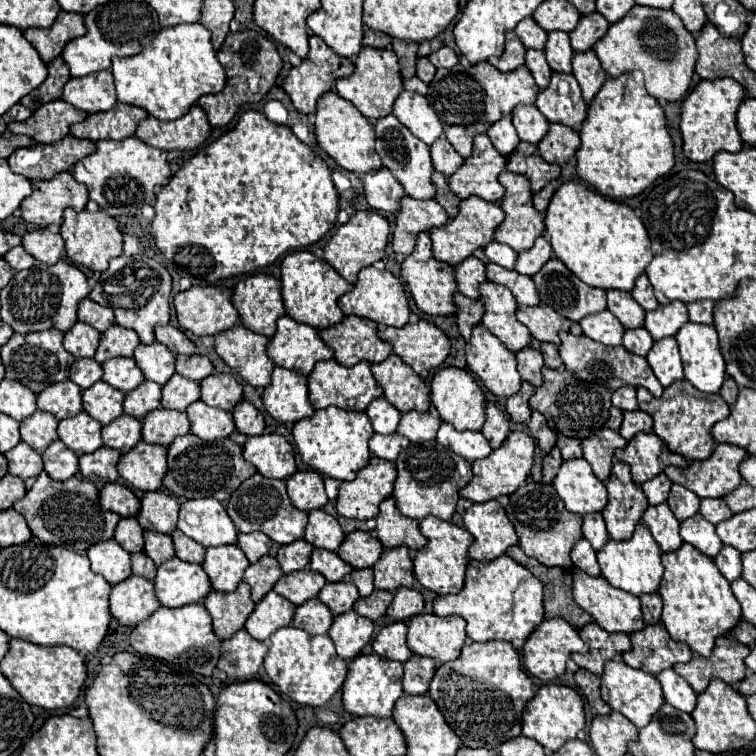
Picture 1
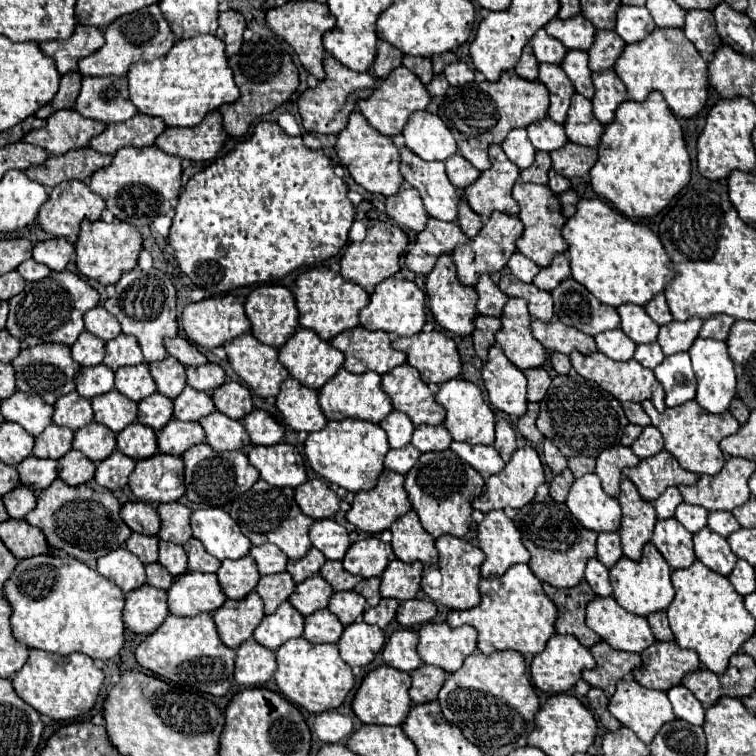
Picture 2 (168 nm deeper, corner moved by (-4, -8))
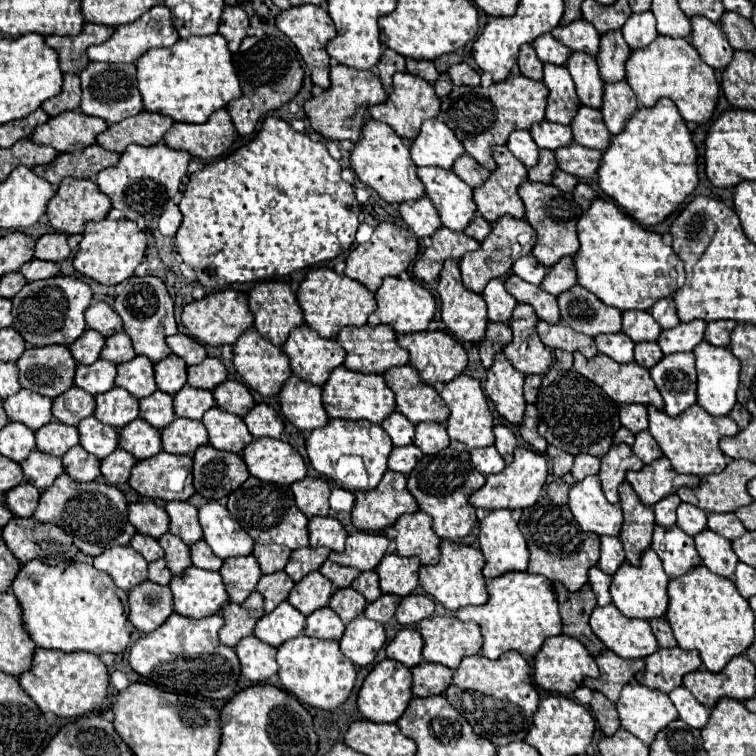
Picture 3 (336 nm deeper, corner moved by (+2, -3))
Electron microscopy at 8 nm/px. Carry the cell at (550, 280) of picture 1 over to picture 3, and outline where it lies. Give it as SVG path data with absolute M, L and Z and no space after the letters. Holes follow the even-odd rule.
M573 286L569 292L559 294L561 322L569 324L573 330L587 336L621 332L621 312L617 308L605 306L583 286Z

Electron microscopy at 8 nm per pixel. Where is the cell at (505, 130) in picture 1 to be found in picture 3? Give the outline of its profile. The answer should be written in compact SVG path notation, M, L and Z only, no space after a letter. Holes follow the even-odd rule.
M517 130L509 136L507 148L513 152L515 158L519 158L527 168L535 166L539 162L539 146L533 142L529 130Z

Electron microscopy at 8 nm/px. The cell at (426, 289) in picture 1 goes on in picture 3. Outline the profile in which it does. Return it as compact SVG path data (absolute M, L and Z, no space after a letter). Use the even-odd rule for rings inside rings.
M455 260L445 262L445 270L441 272L437 292L439 292L439 298L441 298L441 316L443 316L443 322L449 328L449 332L457 340L481 342L485 338L485 330L487 330L487 324L489 324L487 306L485 306L485 300L483 300L481 294L475 294L475 292L471 292L463 286L459 262L455 262Z

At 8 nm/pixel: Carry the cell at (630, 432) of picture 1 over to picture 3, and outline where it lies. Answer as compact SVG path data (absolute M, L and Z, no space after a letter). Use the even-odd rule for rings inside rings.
M643 430L641 434L637 434L637 436L635 436L633 452L635 452L643 462L647 462L647 464L651 464L651 462L655 462L657 458L661 458L661 456L663 456L663 452L661 452L659 444L655 442L655 438L653 438L647 430Z

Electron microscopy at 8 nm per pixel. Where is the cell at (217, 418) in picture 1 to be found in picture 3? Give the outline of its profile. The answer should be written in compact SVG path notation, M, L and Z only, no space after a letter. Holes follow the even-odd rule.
M221 408L207 410L201 422L209 432L211 446L217 450L239 454L249 442L253 442L253 436L249 434L243 418L233 416L231 412L225 412Z

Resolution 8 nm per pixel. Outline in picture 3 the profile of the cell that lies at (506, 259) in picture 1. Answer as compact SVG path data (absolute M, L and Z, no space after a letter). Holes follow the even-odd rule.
M529 254L529 256L523 256L523 258L519 258L515 262L513 274L517 274L519 278L523 278L525 282L531 282L531 284L537 284L539 286L543 282L545 274L547 274L547 268L543 272L543 264L537 262L537 258Z

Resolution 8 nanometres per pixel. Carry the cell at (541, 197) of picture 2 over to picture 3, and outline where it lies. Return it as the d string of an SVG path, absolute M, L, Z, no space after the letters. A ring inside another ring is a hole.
M525 180L519 186L519 194L521 194L521 200L527 210L525 220L537 232L537 246L533 248L533 256L539 258L539 262L547 268L555 266L565 256L575 256L579 250L577 220L581 218L583 210L573 200L573 196L567 192L561 192L553 184L539 184L539 182L529 182L529 180Z

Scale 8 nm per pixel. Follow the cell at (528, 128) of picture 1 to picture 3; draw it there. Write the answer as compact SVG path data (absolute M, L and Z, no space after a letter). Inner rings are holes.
M547 120L539 122L537 126L531 126L531 136L539 148L547 148L547 150L557 150L573 142L571 126L553 124Z

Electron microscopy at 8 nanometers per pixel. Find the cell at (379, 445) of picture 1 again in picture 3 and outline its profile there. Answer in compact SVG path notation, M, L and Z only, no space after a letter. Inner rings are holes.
M413 444L401 446L401 448L393 448L393 454L389 456L389 470L401 472L401 474L407 476L421 458L423 458L423 452Z

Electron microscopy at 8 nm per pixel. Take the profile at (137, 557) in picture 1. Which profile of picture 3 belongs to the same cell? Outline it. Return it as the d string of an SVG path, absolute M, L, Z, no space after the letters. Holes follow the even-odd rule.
M155 560L149 564L149 580L155 582L155 584L169 584L173 578L173 574L169 572L165 560Z

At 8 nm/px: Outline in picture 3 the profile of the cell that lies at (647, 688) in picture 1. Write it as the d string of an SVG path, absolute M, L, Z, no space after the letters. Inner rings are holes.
M629 684L621 692L617 702L621 726L643 740L647 746L655 740L655 734L677 720L677 708L667 694L649 690L641 684Z

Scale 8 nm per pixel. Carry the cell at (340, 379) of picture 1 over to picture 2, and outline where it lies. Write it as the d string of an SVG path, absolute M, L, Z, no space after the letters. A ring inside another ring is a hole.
M339 369L339 373L335 373L319 389L319 407L327 419L343 421L347 417L353 417L353 419L363 419L369 423L379 423L383 417L387 417L393 411L391 399L381 391L379 383L381 383L381 375L377 375L375 371L353 375L345 369Z

